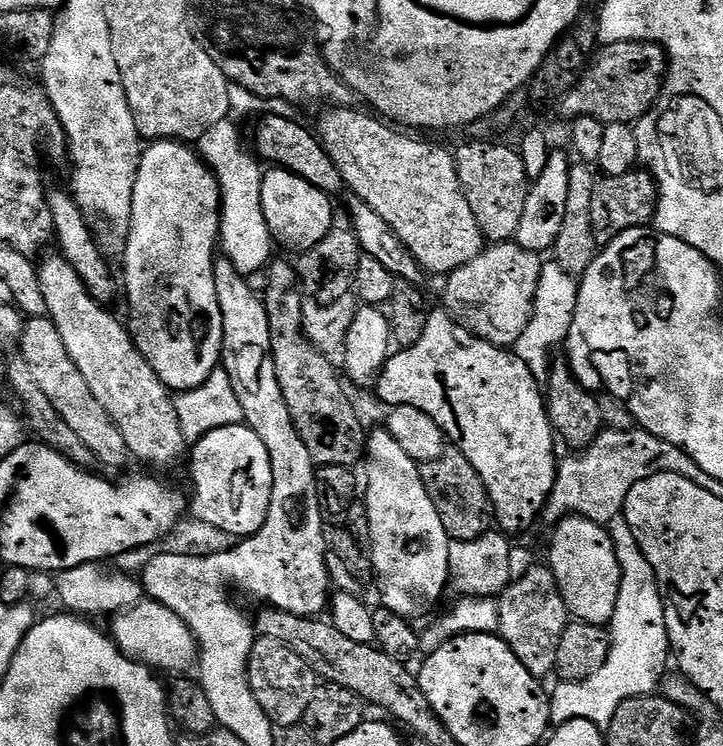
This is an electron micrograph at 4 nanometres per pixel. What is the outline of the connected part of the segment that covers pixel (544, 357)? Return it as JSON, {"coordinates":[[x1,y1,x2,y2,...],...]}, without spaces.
{"coordinates":[[559,270,551,272,549,271,540,277,536,306,532,312,532,321,530,326,526,326,522,338,518,338,518,342,514,345,516,356,522,358,522,362,526,362,526,366,530,366,530,372,534,374,534,378,541,386,547,385,548,375,554,363,552,351,559,344,561,347,568,339,572,316,576,313,578,294,580,293,577,277]]}

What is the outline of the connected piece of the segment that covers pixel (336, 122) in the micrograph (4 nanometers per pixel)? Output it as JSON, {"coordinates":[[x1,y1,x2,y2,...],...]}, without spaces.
{"coordinates":[[344,106,329,107,332,108,329,112,321,114,318,136,344,179,345,189,352,191,351,195,355,199,368,204,374,214,380,215,393,228,394,234,416,257,425,273,450,274,466,266,466,262,478,258,486,247,484,232,478,226,478,218,474,218,474,210,470,210,470,202,466,202,466,194,458,178,455,155,436,144,415,140,412,137,415,135,405,134,375,115,367,116,364,112,340,107]]}

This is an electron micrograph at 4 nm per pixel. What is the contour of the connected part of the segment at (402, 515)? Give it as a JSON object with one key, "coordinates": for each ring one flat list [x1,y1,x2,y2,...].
{"coordinates":[[387,430,371,433,366,444,368,493,362,496,368,508,372,545,370,555,384,595,383,607,394,614,424,616,449,587,450,548,448,531,420,477,420,464,398,446]]}

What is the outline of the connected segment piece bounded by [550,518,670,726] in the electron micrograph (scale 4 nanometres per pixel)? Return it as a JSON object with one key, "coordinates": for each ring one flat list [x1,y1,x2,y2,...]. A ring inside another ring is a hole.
{"coordinates":[[623,518,615,521,614,539,624,577,618,594,618,610,610,625,612,649,606,666,602,666,598,674,590,674,585,680,560,682,556,689,551,689,552,723,556,726,571,720,585,720,601,726,611,724,616,711,627,700,653,695,670,668,666,610,654,566,646,562,646,554,642,554,634,530,630,530]]}

